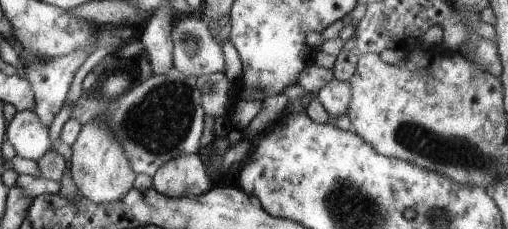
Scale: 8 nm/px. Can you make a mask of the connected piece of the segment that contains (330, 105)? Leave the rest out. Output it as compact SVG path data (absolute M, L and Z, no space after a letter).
M333 78L319 93L317 97L329 115L327 124L336 124L337 116L348 115L349 103L351 103L351 85L348 82Z

